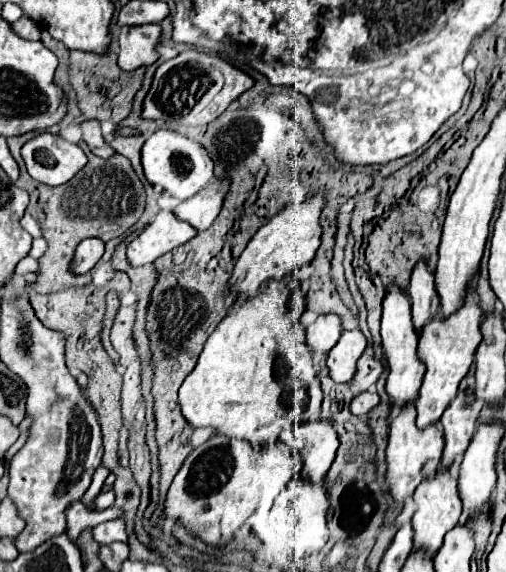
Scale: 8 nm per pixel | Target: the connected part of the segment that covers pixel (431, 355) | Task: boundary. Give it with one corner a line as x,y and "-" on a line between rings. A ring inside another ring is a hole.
475,281
467,285
465,291
465,301
461,303
461,309
457,313
451,313
445,317
441,311
435,313
435,317
421,329
419,333
419,357
427,365
423,385
419,389
419,399
417,399
417,427
423,429
431,423
437,423
447,409
449,401
457,395
459,381
467,375
473,355
477,345
481,343
481,307
479,307
479,297
475,291

